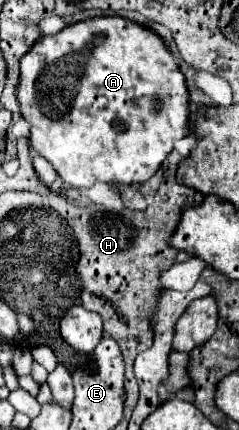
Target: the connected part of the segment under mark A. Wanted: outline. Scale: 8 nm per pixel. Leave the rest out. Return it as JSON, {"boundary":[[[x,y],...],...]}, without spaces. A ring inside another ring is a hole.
{"boundary":[[[94,16],[82,22],[74,22],[68,28],[60,30],[52,36],[42,36],[38,42],[20,58],[20,84],[18,84],[18,102],[22,108],[24,120],[30,124],[30,146],[34,152],[38,152],[42,158],[46,158],[58,176],[62,178],[66,188],[92,188],[96,182],[108,182],[108,184],[140,184],[146,182],[156,174],[164,158],[172,152],[172,144],[178,138],[190,136],[194,132],[194,126],[188,118],[188,88],[186,78],[180,72],[180,64],[174,58],[174,54],[166,48],[164,40],[154,34],[150,28],[136,24],[132,20],[120,18],[120,16]]]}

